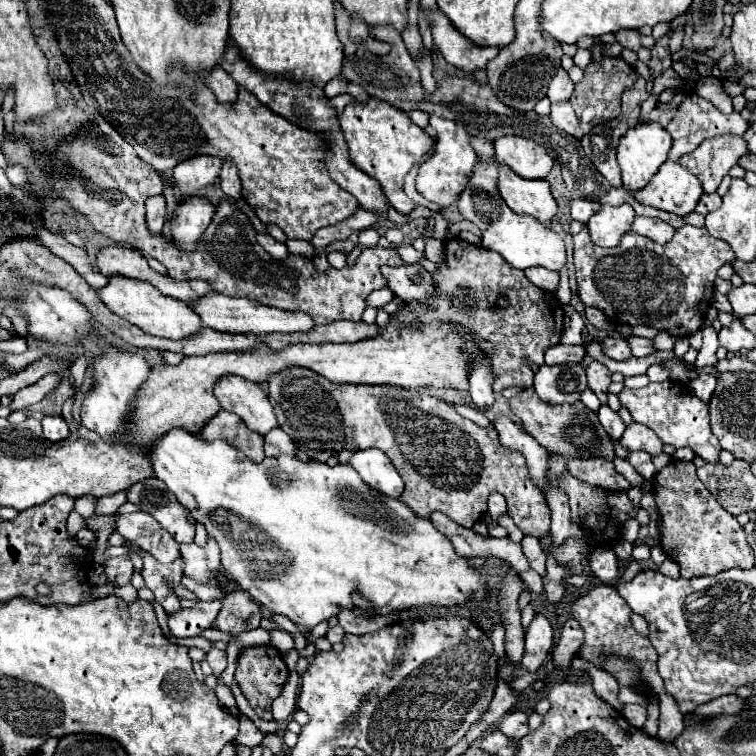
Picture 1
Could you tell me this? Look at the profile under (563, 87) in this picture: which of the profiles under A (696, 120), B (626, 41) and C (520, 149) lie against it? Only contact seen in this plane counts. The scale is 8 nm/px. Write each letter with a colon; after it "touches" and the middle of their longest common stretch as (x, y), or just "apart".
A: apart
B: apart
C: apart

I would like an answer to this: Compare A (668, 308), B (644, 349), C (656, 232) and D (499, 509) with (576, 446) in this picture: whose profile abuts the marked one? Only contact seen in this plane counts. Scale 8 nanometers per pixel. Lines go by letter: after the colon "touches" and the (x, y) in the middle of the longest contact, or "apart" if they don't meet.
A: apart
B: apart
C: apart
D: apart

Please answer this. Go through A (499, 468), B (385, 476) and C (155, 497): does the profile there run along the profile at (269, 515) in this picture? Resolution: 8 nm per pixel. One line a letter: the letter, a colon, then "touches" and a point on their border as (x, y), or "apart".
A: touches (412, 510)
B: touches (369, 485)
C: touches (176, 497)

